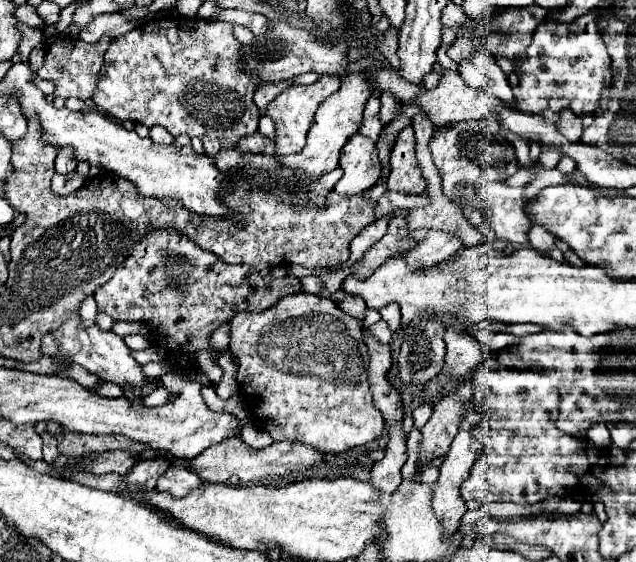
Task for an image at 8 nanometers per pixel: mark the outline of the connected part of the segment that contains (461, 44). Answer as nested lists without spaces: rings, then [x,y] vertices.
[[[458,35],[456,41],[452,43],[452,47],[448,49],[448,57],[458,63],[460,59],[468,57],[474,49],[478,49],[478,47],[482,47],[482,45],[484,45],[484,39],[482,39],[482,37],[478,37],[478,43],[476,43],[474,39],[466,39],[466,37]]]

